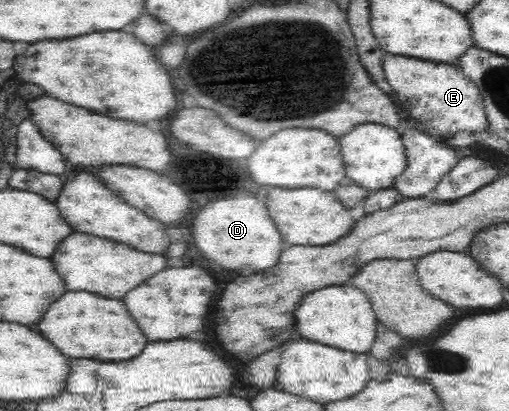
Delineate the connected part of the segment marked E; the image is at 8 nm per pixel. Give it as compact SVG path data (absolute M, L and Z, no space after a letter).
M388 52L382 57L381 67L395 102L417 122L436 128L443 138L459 130L474 133L489 128L478 87L457 66Z

